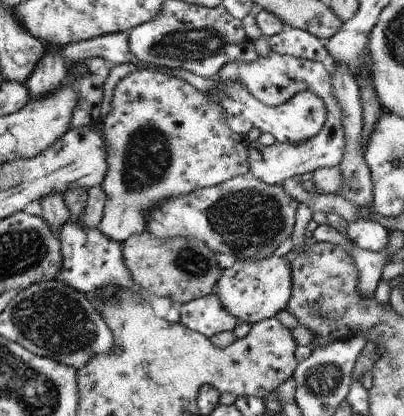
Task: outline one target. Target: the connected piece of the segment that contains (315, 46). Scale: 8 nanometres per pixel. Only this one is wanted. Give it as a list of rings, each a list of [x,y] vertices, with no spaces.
[[[285,24],[282,33],[277,33],[267,40],[271,52],[320,62],[326,66],[332,63],[324,41],[314,37],[310,32],[293,28],[291,25]]]

